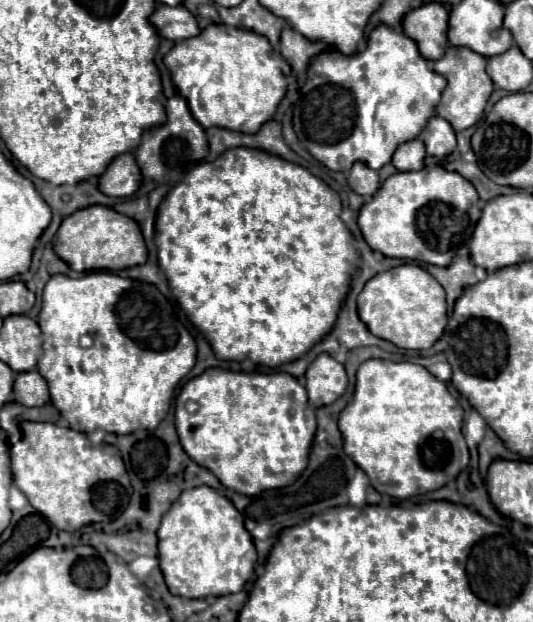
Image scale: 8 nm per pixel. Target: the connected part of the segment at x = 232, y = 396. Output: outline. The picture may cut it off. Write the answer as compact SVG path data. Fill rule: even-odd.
M209 368L189 380L175 400L175 426L185 452L203 468L209 468L223 486L245 496L293 484L309 462L311 442L317 430L315 408L307 400L305 388L285 372L233 372Z

